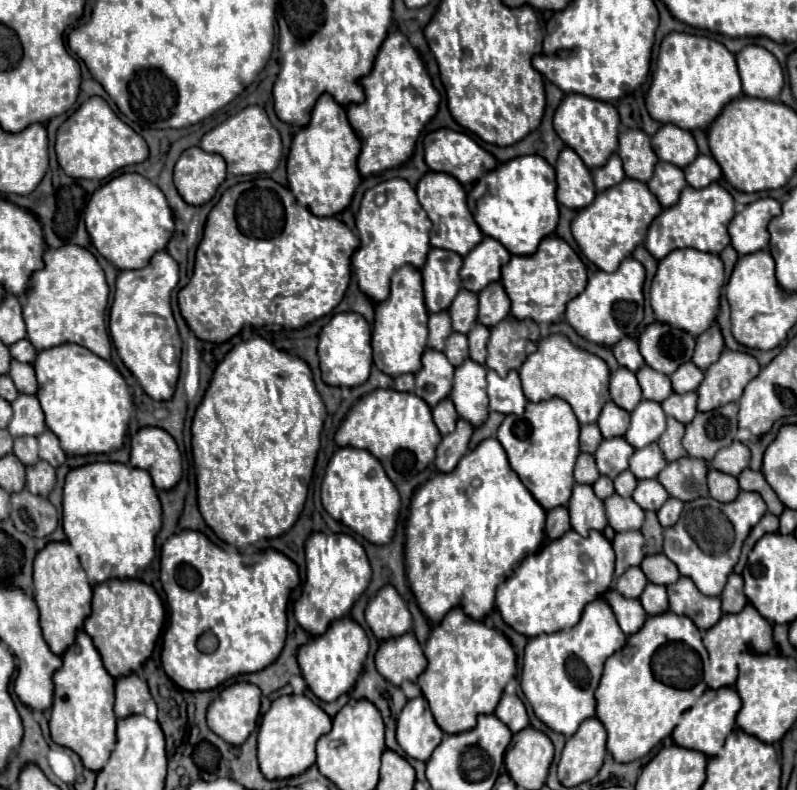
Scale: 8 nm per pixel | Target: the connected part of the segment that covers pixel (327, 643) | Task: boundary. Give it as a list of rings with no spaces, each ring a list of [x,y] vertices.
[[[344,616],[334,620],[322,636],[314,636],[308,644],[298,650],[298,664],[302,676],[310,690],[324,702],[336,700],[340,694],[346,694],[362,672],[364,660],[368,654],[368,638],[358,622]]]

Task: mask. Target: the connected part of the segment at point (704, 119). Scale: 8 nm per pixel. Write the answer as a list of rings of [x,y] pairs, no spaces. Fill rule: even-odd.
[[[684,32],[664,36],[656,72],[646,94],[646,108],[654,120],[660,124],[674,122],[676,126],[686,126],[686,130],[704,130],[720,114],[722,106],[738,96],[742,96],[742,82],[736,58],[722,42]]]

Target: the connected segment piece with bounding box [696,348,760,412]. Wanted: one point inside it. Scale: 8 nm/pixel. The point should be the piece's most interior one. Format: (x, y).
(725, 381)

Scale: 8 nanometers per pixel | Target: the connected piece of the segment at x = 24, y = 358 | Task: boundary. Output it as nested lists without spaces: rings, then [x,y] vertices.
[[[24,338],[24,340],[18,340],[16,344],[10,346],[10,354],[12,354],[16,360],[20,360],[20,362],[32,364],[32,362],[34,362],[34,356],[36,356],[36,350],[34,350],[34,346]]]

